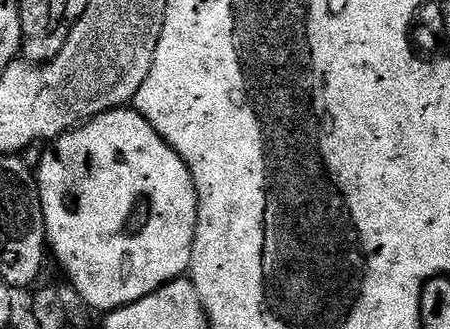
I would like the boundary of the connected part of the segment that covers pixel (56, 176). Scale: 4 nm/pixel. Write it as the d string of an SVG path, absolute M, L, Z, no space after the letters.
M124 106L118 107L115 111L100 113L95 119L89 119L81 127L73 128L69 133L53 140L43 150L42 159L36 168L36 178L38 192L42 198L42 216L46 222L49 250L51 252L54 250L59 265L66 270L66 275L70 278L67 279L69 286L76 288L80 297L84 297L86 306L95 312L109 313L118 310L119 307L126 307L130 303L148 297L153 291L158 291L165 283L183 278L189 272L196 237L196 221L198 220L196 185L192 181L192 173L188 169L188 165L184 165L180 153L176 153L166 144L164 137L160 137L160 133L156 133L156 129L152 129L152 125L148 125L148 121L139 111Z

